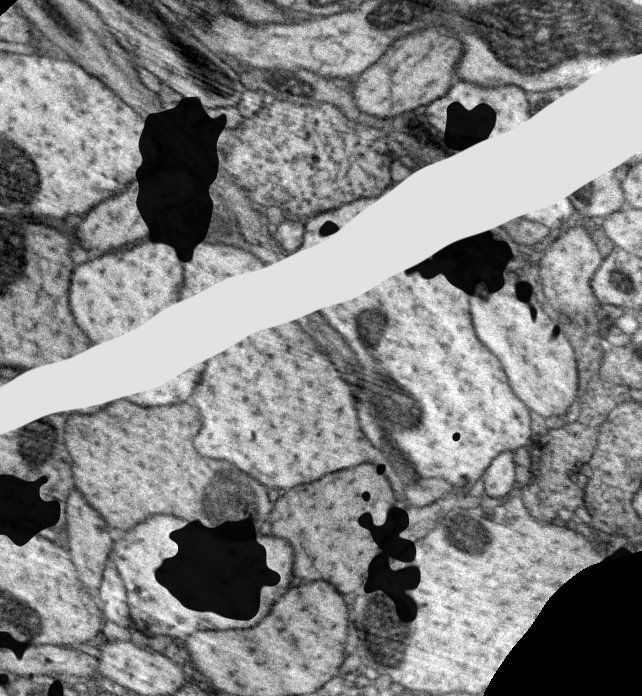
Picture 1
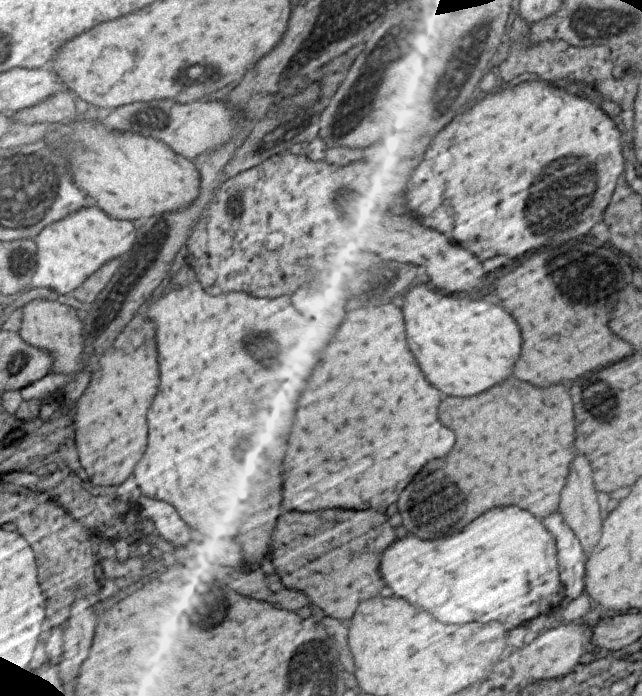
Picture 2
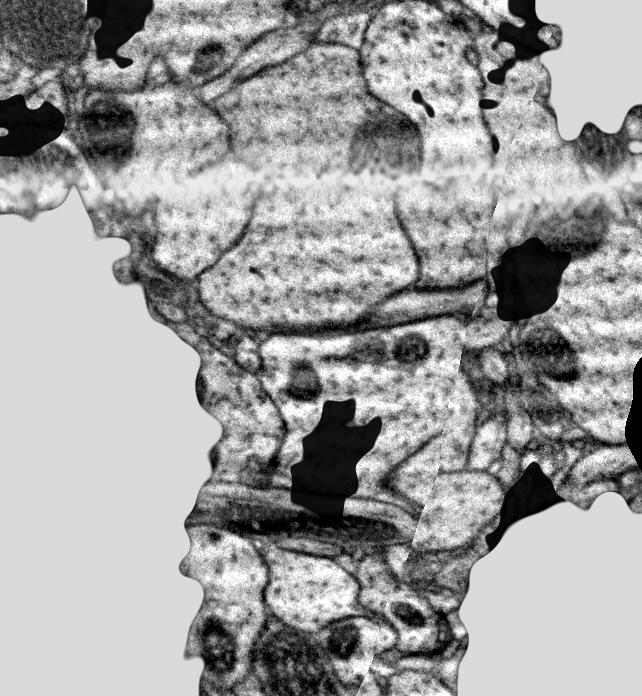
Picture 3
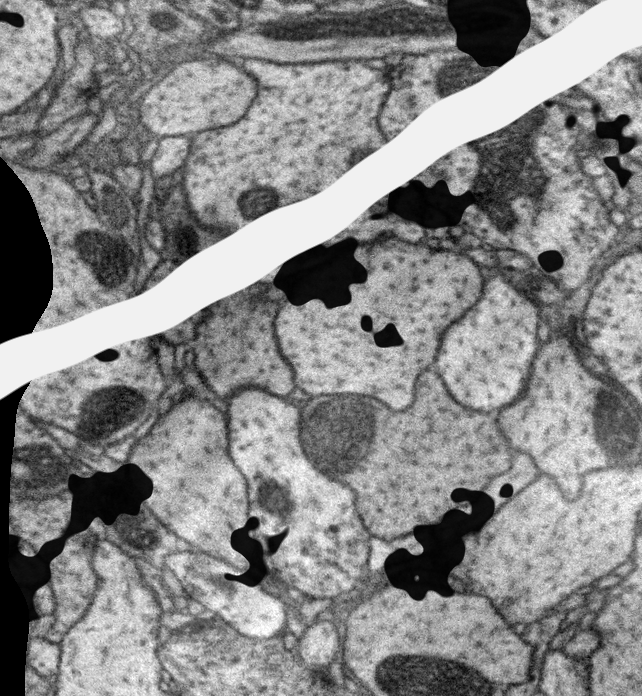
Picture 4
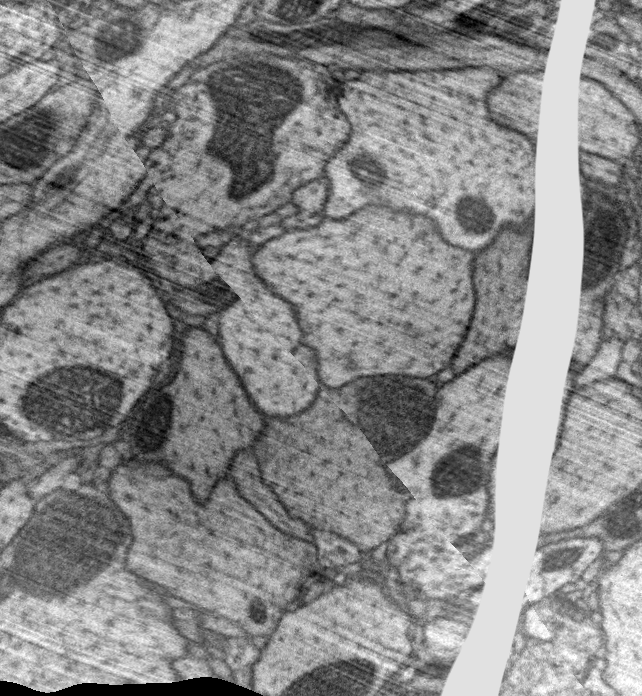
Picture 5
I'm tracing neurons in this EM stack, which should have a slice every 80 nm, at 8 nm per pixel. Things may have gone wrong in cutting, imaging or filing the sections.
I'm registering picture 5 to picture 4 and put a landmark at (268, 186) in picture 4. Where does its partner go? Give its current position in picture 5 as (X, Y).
(470, 202)

